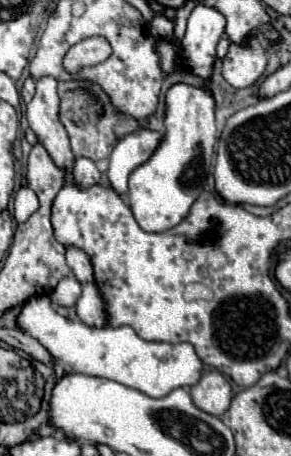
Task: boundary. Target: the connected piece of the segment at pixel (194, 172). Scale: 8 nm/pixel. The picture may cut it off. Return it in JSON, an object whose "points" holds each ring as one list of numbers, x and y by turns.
{"points":[[175,83,165,93,165,135,159,141,153,155,139,165,129,175,129,191,125,193,127,203,137,219,137,223,145,231,165,231,177,225,187,213,193,201,197,199,195,193,203,191,203,179,207,177,213,161,213,149,217,143,217,129,215,129,215,99,207,87,193,87,187,83]]}

